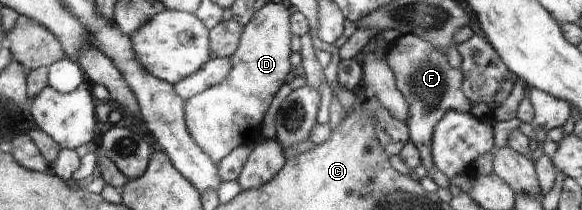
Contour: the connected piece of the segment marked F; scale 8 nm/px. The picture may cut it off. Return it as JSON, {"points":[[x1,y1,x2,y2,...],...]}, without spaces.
{"points":[[416,34,400,35,389,42,385,62,392,69,396,88,410,108,410,114,406,120,409,128,409,140,417,146,421,164,428,172,427,176,432,178,440,188,448,188,450,186,449,178,446,178,434,166,431,144,434,126,446,112,470,113,471,102,464,96,461,89,464,78,461,67,450,66,446,54,440,48,434,48,430,42,418,38]]}

